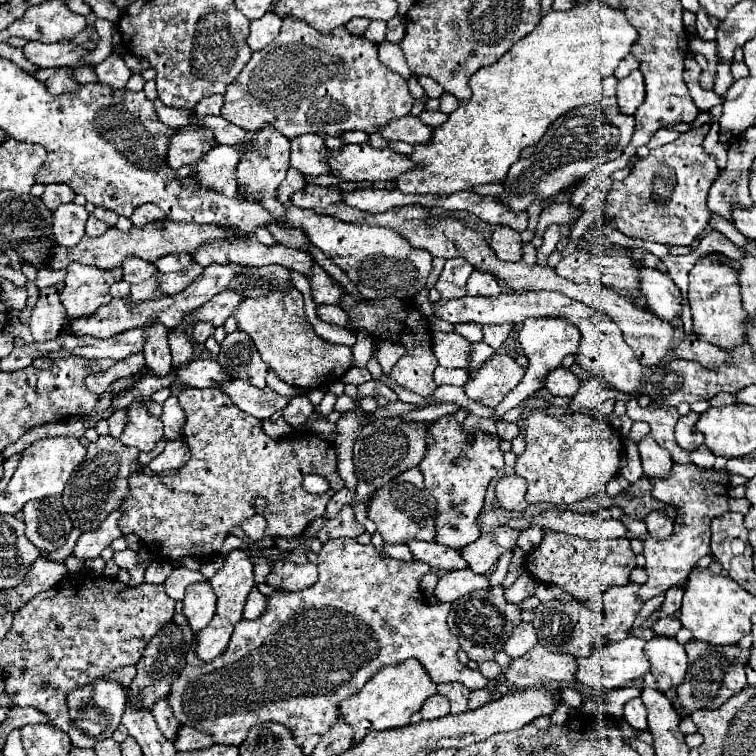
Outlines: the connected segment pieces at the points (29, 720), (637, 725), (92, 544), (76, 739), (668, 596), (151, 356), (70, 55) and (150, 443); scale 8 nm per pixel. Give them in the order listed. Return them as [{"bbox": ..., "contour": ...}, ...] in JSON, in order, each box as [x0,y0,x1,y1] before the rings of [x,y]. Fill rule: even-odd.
[{"bbox":[1,706,47,734],"contour":[[[13,706],[9,718],[1,724],[1,730],[9,734],[13,728],[23,728],[27,724],[37,724],[37,722],[39,724],[47,722],[47,716],[43,716],[43,712],[39,712],[35,708],[19,708],[19,706]]]},{"bbox":[623,698,647,730],"contour":[[[631,698],[625,704],[625,714],[623,714],[625,722],[635,728],[635,730],[647,730],[647,712],[645,706],[641,702],[641,698]]]},{"bbox":[73,512,121,560],"contour":[[[111,512],[111,514],[107,516],[107,520],[105,520],[99,528],[95,528],[95,530],[91,530],[91,532],[85,532],[85,534],[77,540],[77,544],[75,544],[75,548],[73,548],[73,554],[75,554],[77,558],[85,558],[85,560],[87,560],[87,558],[97,558],[103,548],[107,548],[115,538],[121,536],[121,530],[119,530],[119,526],[117,526],[119,514],[121,514],[121,512]]]},{"bbox":[69,680,127,748],"contour":[[[99,680],[91,686],[79,688],[69,694],[69,714],[71,714],[71,728],[69,728],[69,738],[73,746],[77,748],[93,748],[99,740],[111,738],[115,728],[121,724],[123,708],[127,702],[127,692],[121,684],[117,682],[107,682]]]},{"bbox":[645,584,683,628],"contour":[[[677,584],[675,588],[669,588],[669,590],[665,592],[663,606],[649,616],[649,620],[645,622],[645,628],[651,628],[651,624],[653,624],[653,620],[655,620],[657,616],[665,616],[665,614],[671,616],[671,614],[675,614],[675,612],[681,608],[681,598],[683,598],[683,588],[681,588],[679,584]]]},{"bbox":[143,324,171,376],"contour":[[[151,324],[143,328],[147,332],[145,344],[145,360],[149,372],[155,376],[167,376],[171,372],[171,352],[167,344],[167,328],[163,324]]]},{"bbox":[25,42,87,68],"contour":[[[29,42],[25,48],[25,58],[39,68],[79,68],[85,64],[87,48],[77,44],[43,44],[43,42]]]},{"bbox":[119,400,163,452],"contour":[[[135,400],[129,406],[129,422],[119,440],[127,446],[139,448],[141,452],[149,452],[159,440],[163,440],[163,422],[153,418],[147,408]]]}]

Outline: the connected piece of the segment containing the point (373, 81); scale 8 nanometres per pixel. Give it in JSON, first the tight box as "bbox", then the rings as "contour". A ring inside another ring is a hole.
{"bbox":[221,20,413,138],"contour":[[[283,20],[281,32],[271,46],[253,52],[247,68],[243,68],[237,80],[227,88],[221,116],[227,122],[251,132],[257,132],[263,126],[273,126],[285,138],[297,138],[303,134],[339,138],[349,130],[375,134],[389,120],[409,116],[411,108],[413,96],[409,94],[407,82],[379,62],[375,42],[365,36],[351,34],[347,28],[321,34],[311,28],[311,24],[303,24],[301,20]]]}

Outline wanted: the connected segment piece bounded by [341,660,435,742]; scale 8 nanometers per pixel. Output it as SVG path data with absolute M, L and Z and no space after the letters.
M405 660L397 666L383 666L363 688L341 702L341 716L353 726L355 742L361 742L371 730L389 730L409 724L411 714L419 712L423 702L435 694L435 682L423 670L419 660Z

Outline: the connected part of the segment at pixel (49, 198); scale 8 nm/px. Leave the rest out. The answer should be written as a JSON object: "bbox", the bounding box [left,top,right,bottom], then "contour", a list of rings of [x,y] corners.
{"bbox":[41,184,75,212],"contour":[[[47,184],[45,186],[45,192],[41,196],[43,204],[53,212],[59,204],[67,204],[67,202],[73,202],[75,198],[75,192],[67,186],[67,184]]]}

